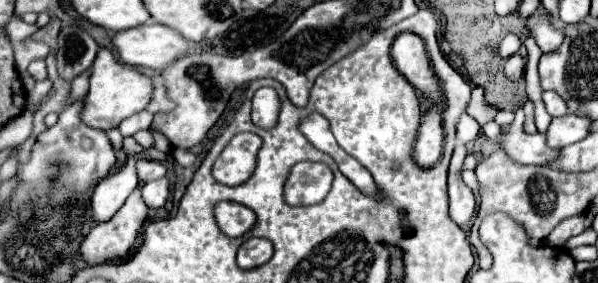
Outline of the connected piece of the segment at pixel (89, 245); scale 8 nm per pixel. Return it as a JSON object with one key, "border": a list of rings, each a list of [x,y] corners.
{"border":[[[144,182],[138,184],[138,188],[128,196],[124,206],[112,216],[112,220],[104,222],[104,224],[98,224],[86,236],[86,240],[80,246],[80,252],[82,252],[82,258],[86,260],[86,264],[104,264],[104,262],[114,262],[114,260],[122,260],[122,258],[130,256],[130,252],[132,252],[132,248],[134,248],[134,244],[140,236],[142,224],[148,218],[148,206],[144,204],[144,200],[140,196],[142,186],[144,186]]]}

